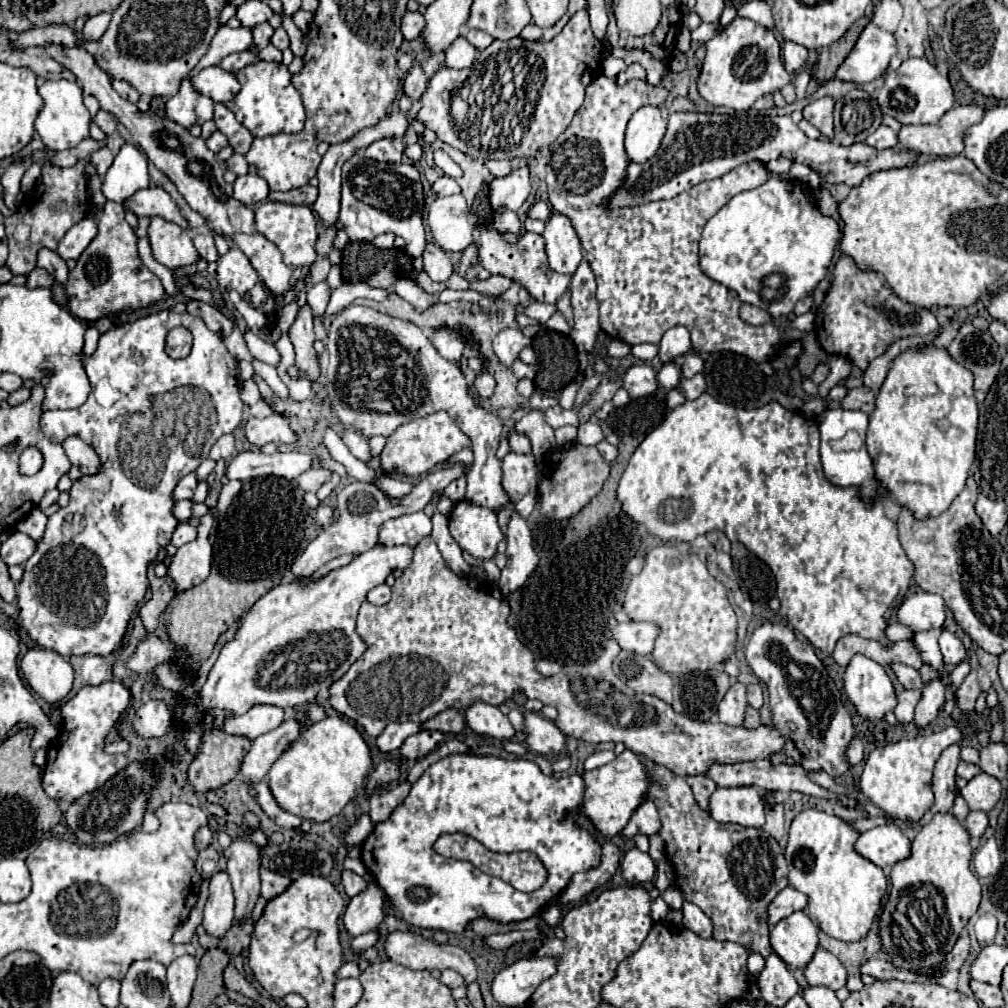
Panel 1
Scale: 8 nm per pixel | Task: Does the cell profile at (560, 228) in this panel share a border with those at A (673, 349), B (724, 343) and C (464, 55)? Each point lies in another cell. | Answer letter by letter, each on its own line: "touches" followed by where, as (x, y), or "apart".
A: apart
B: touches (573, 230)
C: apart

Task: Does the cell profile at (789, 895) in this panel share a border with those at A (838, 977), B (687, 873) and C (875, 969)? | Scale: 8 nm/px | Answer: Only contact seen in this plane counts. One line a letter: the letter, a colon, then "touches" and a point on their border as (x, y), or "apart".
A: apart
B: touches (771, 903)
C: apart

